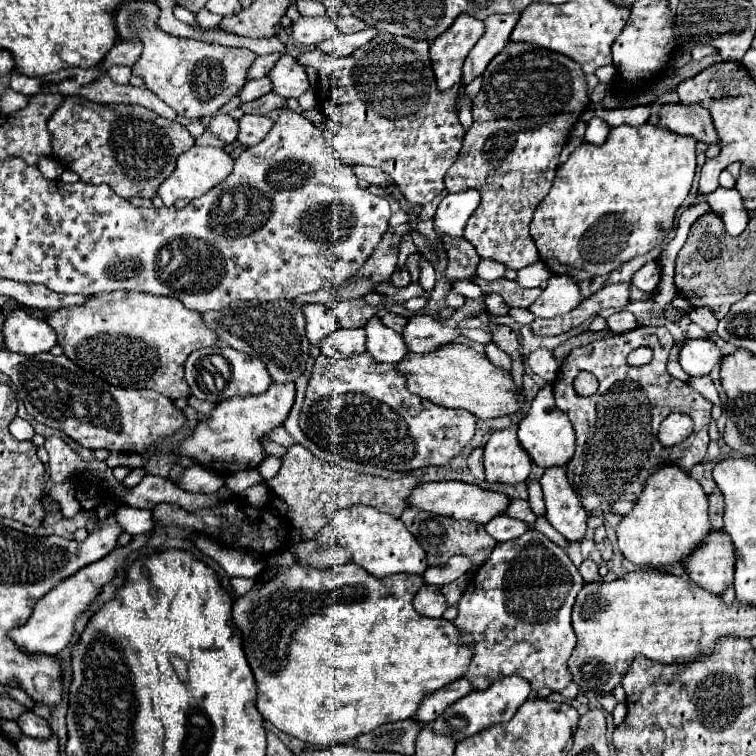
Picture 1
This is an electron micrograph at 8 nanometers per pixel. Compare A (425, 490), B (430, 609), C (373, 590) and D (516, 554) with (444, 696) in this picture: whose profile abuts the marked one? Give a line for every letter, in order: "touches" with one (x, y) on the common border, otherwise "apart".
A: apart
B: apart
C: touches (433, 692)
D: touches (470, 682)

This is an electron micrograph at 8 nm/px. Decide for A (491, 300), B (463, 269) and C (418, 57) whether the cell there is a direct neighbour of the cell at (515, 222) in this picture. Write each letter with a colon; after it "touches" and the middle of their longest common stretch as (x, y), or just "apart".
A: apart
B: touches (472, 246)
C: touches (454, 161)

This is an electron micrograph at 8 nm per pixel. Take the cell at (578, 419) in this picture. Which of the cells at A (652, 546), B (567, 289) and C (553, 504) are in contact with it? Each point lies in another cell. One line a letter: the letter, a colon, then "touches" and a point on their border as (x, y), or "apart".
A: touches (646, 483)
B: apart
C: touches (580, 502)

